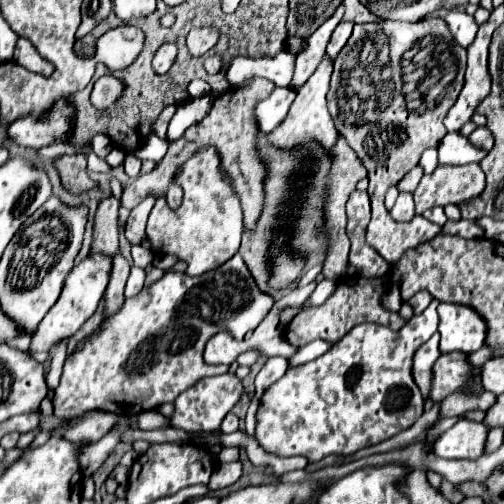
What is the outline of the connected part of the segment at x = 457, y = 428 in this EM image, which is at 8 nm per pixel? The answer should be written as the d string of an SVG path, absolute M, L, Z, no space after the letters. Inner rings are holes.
M461 418L455 426L451 426L435 440L433 454L447 460L475 460L483 456L487 432L489 430L481 422Z

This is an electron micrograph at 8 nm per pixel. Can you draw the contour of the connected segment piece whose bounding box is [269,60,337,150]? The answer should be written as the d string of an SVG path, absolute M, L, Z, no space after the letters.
M323 60L319 64L319 68L315 70L315 74L297 90L297 98L295 102L291 104L291 110L285 118L285 122L269 134L269 140L275 144L275 146L293 146L293 144L301 144L301 142L317 142L319 146L323 146L325 150L329 150L333 144L335 144L335 138L337 138L337 130L333 126L333 120L329 116L329 110L327 110L327 102L325 102L325 94L329 90L329 76L331 76L331 62L329 60Z

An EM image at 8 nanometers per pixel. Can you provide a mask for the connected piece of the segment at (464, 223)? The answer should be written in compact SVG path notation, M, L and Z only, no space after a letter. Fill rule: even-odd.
M447 220L443 228L445 236L461 236L461 238L483 238L483 228L471 220Z

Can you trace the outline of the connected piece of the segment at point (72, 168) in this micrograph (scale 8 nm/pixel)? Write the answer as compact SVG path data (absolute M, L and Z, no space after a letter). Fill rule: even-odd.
M61 154L55 158L57 172L61 176L61 184L71 194L83 194L91 188L97 188L87 176L87 156L85 154Z

